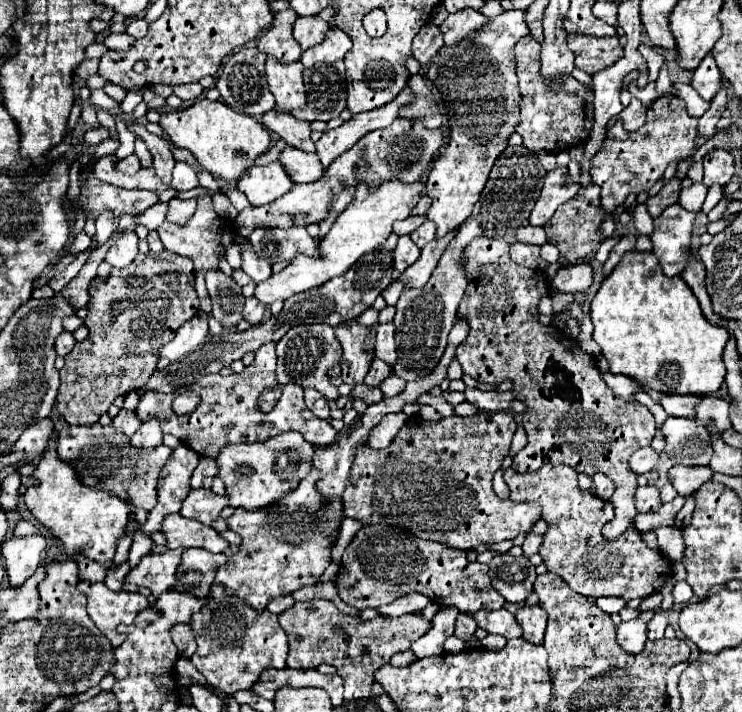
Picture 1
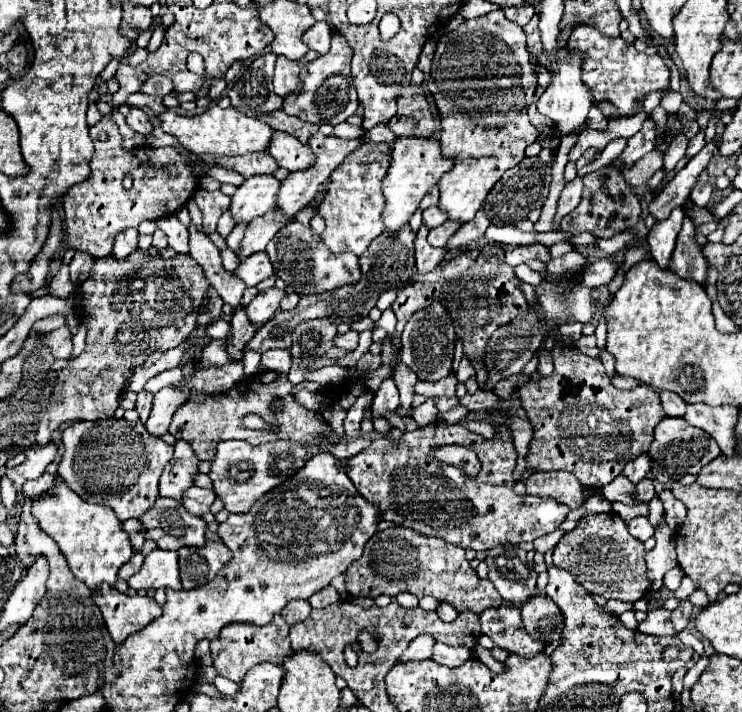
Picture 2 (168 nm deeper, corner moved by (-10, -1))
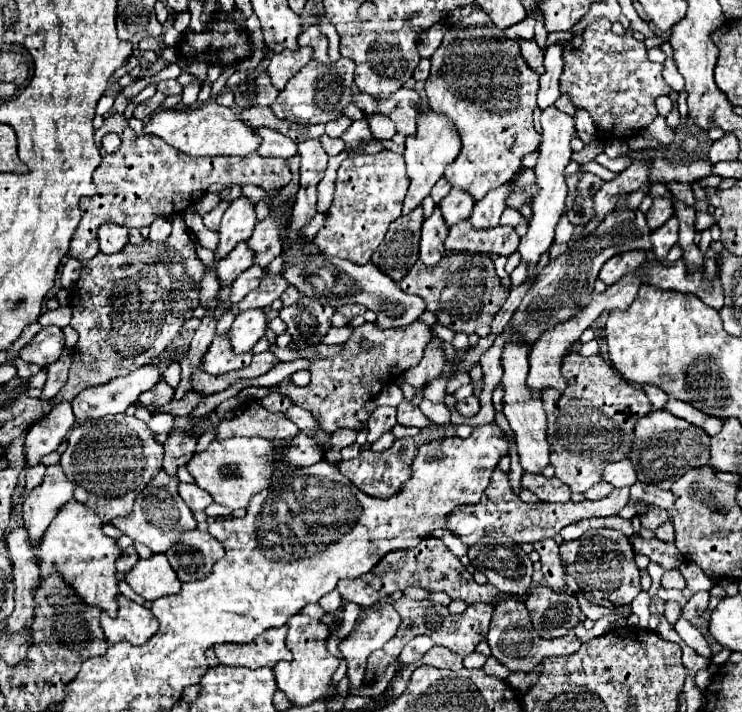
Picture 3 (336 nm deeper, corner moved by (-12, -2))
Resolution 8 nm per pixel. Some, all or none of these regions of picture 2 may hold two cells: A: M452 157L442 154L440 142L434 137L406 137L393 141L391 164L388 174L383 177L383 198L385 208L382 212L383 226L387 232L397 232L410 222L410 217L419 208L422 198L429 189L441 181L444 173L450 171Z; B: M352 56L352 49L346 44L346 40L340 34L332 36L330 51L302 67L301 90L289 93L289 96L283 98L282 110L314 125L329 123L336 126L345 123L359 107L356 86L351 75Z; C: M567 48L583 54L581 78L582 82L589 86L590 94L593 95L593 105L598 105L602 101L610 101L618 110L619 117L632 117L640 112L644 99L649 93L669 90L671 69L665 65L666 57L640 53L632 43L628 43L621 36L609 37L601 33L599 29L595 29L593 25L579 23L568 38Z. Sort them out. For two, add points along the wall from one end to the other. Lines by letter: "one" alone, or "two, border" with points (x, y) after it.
A: one
B: one
C: one

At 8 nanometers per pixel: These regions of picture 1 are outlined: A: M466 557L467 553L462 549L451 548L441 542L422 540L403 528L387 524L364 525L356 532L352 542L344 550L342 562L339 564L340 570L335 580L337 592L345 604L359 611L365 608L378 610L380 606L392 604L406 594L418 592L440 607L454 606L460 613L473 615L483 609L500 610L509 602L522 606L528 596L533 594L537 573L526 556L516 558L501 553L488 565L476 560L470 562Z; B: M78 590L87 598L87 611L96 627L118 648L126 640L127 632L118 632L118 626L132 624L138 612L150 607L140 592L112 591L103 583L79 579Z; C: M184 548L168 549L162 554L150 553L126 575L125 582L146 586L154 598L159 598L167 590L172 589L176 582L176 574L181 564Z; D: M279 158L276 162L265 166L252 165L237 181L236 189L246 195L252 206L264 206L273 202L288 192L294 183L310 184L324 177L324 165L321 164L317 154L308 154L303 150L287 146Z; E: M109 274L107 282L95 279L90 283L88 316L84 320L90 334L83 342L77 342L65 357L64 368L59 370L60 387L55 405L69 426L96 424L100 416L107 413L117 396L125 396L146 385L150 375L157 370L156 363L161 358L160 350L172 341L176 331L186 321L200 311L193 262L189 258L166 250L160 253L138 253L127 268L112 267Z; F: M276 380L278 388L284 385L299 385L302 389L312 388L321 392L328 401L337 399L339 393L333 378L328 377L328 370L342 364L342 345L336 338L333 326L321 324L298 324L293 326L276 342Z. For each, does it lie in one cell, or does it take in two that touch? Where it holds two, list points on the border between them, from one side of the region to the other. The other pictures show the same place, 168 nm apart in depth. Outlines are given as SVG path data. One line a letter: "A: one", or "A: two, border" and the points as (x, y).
A: two, border (488, 565), (487, 575), (491, 585), (507, 602)
B: one
C: one
D: two, border (279, 160), (287, 175), (295, 182)
E: one
F: one

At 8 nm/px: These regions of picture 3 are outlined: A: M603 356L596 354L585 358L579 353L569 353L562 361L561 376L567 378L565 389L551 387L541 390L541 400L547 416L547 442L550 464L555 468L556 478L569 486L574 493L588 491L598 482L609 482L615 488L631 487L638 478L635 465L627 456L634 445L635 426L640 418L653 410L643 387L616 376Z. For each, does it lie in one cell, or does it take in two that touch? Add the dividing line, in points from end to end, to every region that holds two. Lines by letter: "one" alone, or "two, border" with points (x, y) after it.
A: two, border (626, 458), (623, 457), (609, 464), (603, 470), (603, 480)

